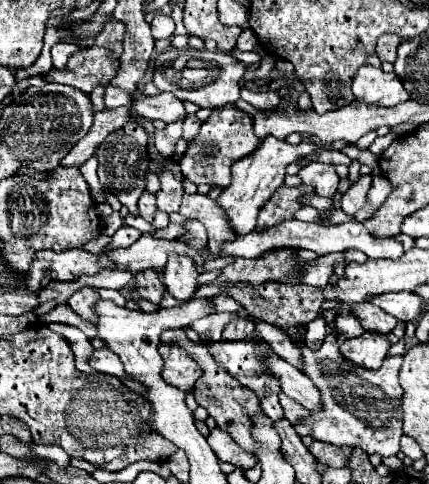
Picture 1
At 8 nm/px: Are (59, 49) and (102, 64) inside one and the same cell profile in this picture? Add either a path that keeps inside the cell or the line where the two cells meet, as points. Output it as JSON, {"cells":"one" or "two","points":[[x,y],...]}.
{"cells":"two","points":[[54,67],[56,69],[61,69],[68,62],[68,59],[71,56],[73,56],[73,54],[77,52],[77,50],[80,50],[81,48]]}

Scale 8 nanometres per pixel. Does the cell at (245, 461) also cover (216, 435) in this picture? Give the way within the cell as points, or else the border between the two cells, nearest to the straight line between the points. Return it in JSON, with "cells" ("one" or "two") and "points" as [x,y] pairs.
{"cells":"one","points":[[228,452]]}

